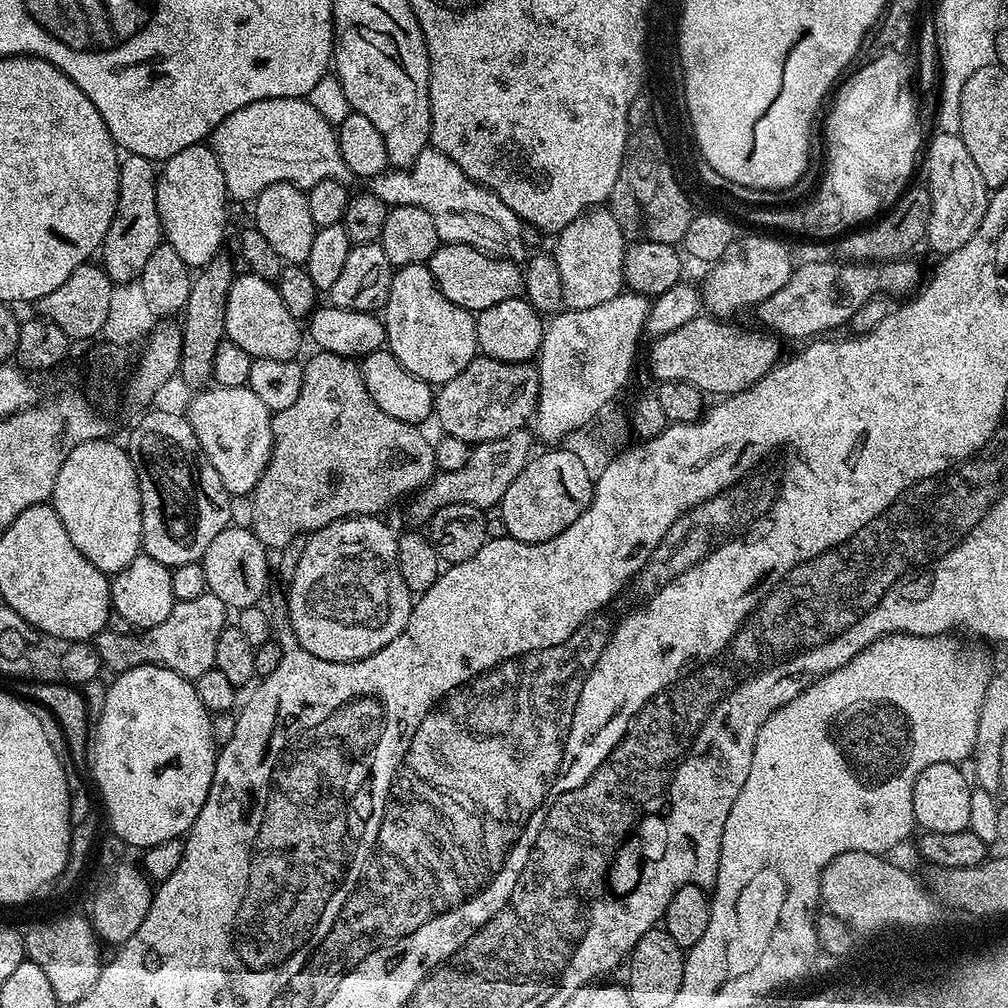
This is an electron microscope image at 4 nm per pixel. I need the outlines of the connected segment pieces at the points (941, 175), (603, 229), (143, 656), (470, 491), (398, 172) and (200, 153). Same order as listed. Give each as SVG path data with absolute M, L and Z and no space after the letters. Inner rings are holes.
M937 131L935 135L932 141L927 141L926 155L922 160L922 168L924 164L924 172L928 175L926 187L930 194L926 244L939 254L947 254L970 242L988 209L990 190L986 182L982 182L982 173L978 171L974 158L970 158L970 150L966 150L966 142L962 142L960 135L942 131Z
M597 206L579 216L555 237L554 255L558 274L562 274L562 294L568 308L586 310L610 302L625 287L624 250L626 237L614 214L607 207Z
M206 591L192 602L177 601L171 608L171 612L165 621L150 628L145 628L139 632L131 634L115 634L108 629L100 632L94 641L101 665L110 668L114 674L125 672L128 669L135 668L140 664L157 664L161 668L174 670L182 677L195 680L201 677L206 670L215 667L218 635L227 627L230 616L230 609L224 605L222 598L218 598L213 592Z
M524 430L512 432L506 438L475 445L469 451L466 466L462 466L462 470L440 472L431 484L424 485L407 501L408 520L412 523L409 525L427 525L442 506L465 504L481 510L495 509L510 487L510 482L514 482L514 478L518 478L518 474L522 474L522 470L528 465L533 441L530 436L528 441L526 433Z
M431 146L424 148L408 168L392 168L380 176L373 176L370 190L383 204L418 206L426 210L443 243L468 244L504 260L520 262L525 259L524 236L520 233L522 222L518 214L514 214L498 194L474 182L457 164Z
M207 143L186 146L186 150L178 150L178 154L163 161L156 177L156 201L163 239L177 252L178 258L182 258L182 262L188 264L189 269L204 268L214 257L221 255L223 248L220 247L224 244L224 231L230 224L230 197L226 190L222 166L218 166L218 158Z

